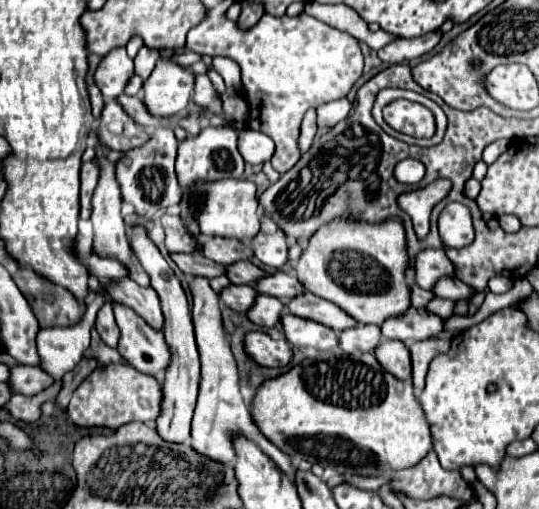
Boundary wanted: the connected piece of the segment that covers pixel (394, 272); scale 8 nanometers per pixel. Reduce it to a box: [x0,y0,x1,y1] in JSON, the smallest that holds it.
[297,220,409,324]

